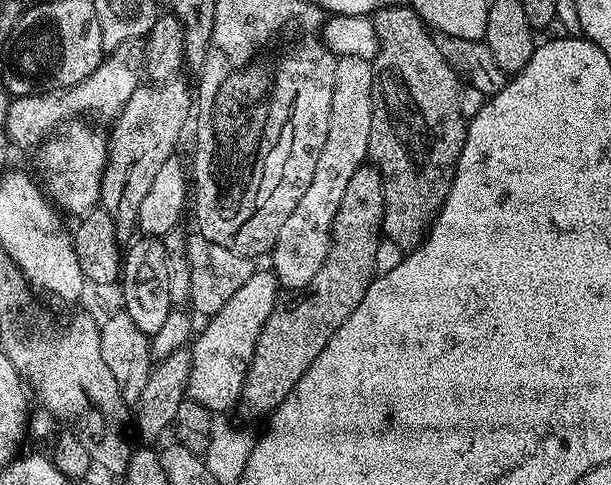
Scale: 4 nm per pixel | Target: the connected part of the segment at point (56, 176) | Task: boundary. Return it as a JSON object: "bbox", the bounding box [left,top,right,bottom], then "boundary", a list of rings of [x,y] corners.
{"bbox":[36,124,107,218],"boundary":[[[86,124],[76,125],[67,136],[53,136],[43,139],[36,152],[38,168],[42,171],[41,187],[63,213],[71,212],[74,218],[81,218],[99,203],[101,180],[107,166],[107,137],[93,132]]]}

